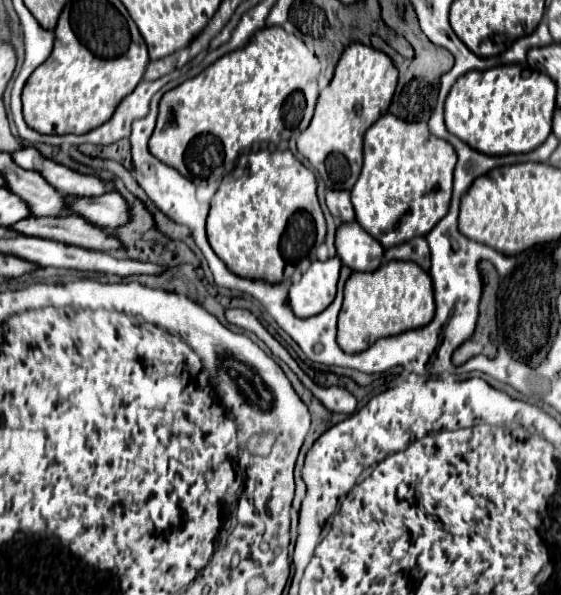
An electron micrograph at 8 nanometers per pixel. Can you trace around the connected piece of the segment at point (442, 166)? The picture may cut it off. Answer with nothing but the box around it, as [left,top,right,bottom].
[351,113,455,249]

